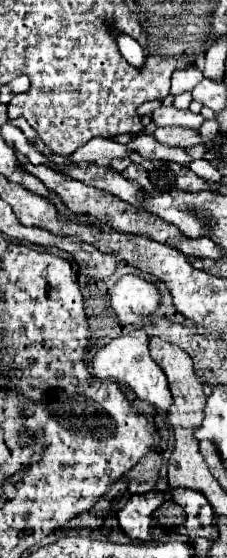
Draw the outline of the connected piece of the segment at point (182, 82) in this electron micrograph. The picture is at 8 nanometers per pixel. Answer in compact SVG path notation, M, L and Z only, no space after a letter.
M188 65L186 69L178 69L172 73L172 95L180 95L184 91L192 91L200 81L204 79L200 67L196 65Z

